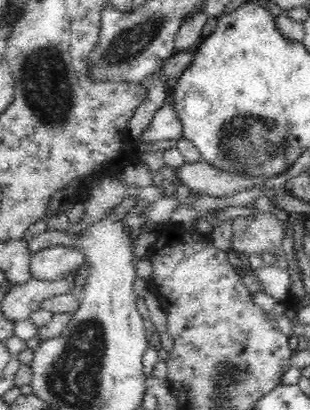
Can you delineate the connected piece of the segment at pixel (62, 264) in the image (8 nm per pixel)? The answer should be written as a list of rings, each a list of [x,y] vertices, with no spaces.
[[[59,245],[40,249],[30,259],[31,274],[41,281],[57,281],[65,275],[78,275],[86,259],[80,249]]]

